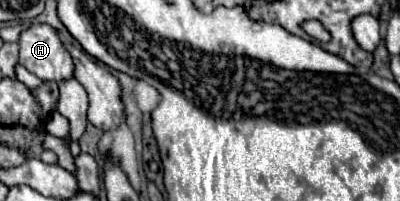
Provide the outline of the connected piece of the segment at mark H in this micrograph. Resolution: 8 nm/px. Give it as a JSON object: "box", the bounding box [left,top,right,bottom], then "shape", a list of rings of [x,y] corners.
{"box":[20,24,74,82],"shape":[[[32,24],[22,30],[20,40],[20,64],[42,80],[62,82],[74,76],[74,62],[64,48],[58,32],[48,24]]]}

